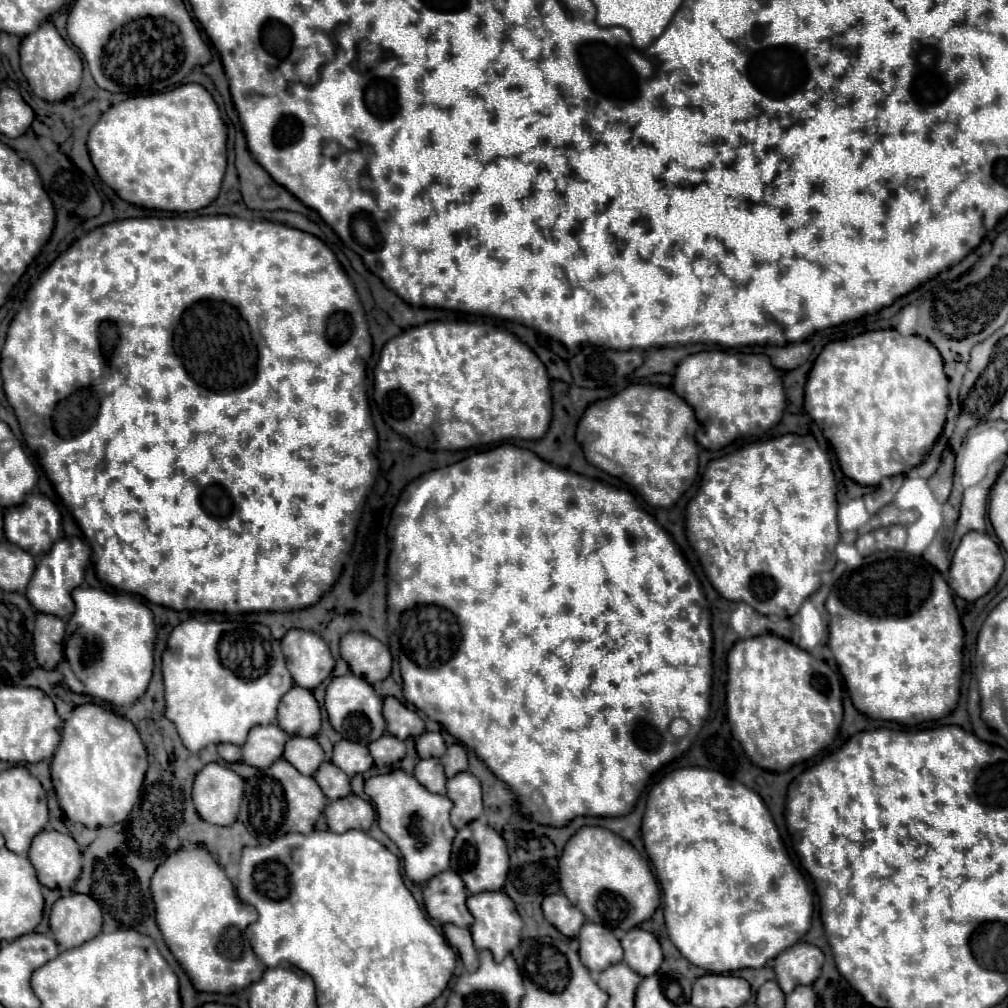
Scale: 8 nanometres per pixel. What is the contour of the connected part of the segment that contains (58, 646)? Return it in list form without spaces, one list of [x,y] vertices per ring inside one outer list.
[[[37,614],[33,630],[33,648],[41,668],[53,670],[63,660],[63,636],[65,624],[61,618],[51,614]]]

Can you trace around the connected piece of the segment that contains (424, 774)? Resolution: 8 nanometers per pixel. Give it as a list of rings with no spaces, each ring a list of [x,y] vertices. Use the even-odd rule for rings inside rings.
[[[427,758],[427,760],[419,760],[415,766],[415,778],[419,780],[419,784],[423,784],[429,792],[435,794],[445,794],[445,774],[443,774],[443,766],[439,758]]]

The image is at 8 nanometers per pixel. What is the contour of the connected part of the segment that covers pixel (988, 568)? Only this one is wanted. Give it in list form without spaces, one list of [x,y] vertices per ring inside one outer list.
[[[967,532],[961,538],[961,544],[953,554],[947,582],[951,584],[953,592],[959,598],[967,602],[975,602],[977,598],[985,596],[997,584],[1001,572],[1003,572],[1003,556],[1001,556],[999,546],[985,532]]]

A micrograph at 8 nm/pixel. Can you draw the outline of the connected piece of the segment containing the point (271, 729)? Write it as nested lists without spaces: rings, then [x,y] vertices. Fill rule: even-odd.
[[[277,724],[251,728],[247,742],[243,744],[243,762],[255,768],[269,768],[281,758],[287,734]]]

